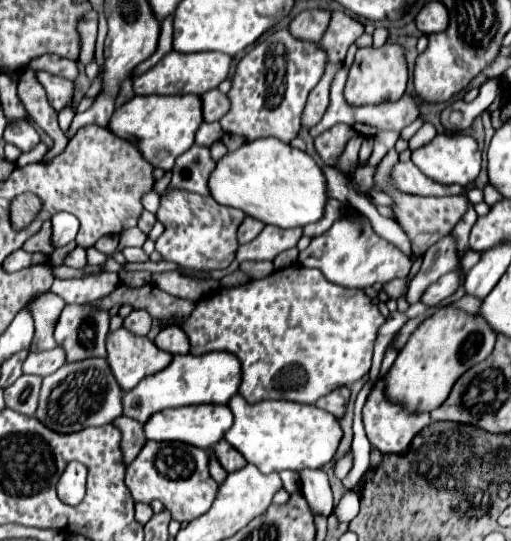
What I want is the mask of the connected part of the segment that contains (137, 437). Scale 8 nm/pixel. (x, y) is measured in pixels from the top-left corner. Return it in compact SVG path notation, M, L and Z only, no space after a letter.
M126 415L114 419L112 423L114 427L118 427L122 441L120 441L120 449L122 449L122 457L124 457L124 465L128 467L132 463L132 459L140 453L140 449L146 443L146 435L142 435L142 425L136 419L130 419Z

